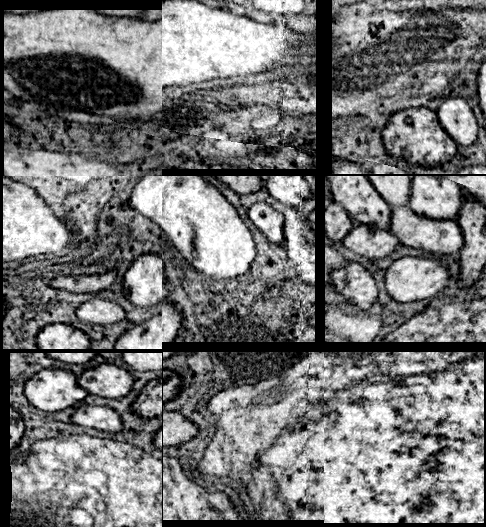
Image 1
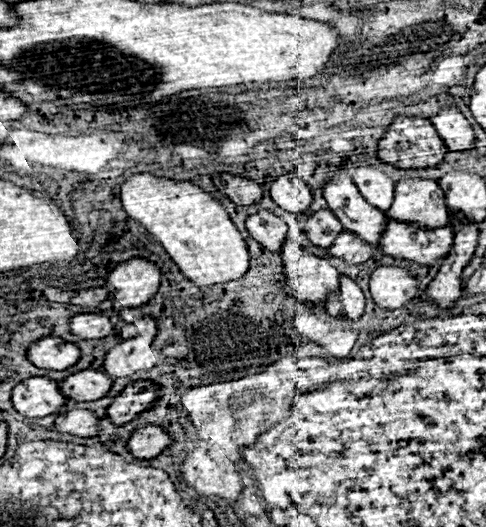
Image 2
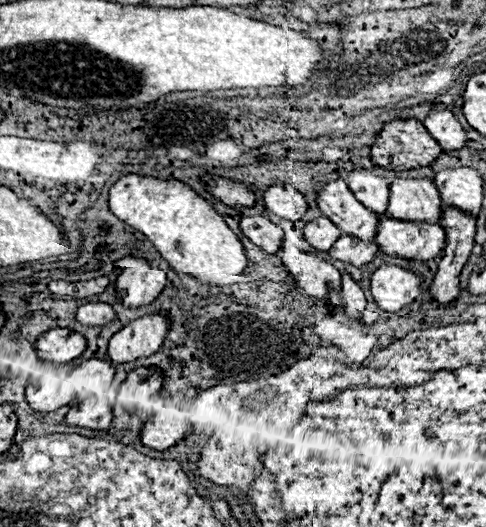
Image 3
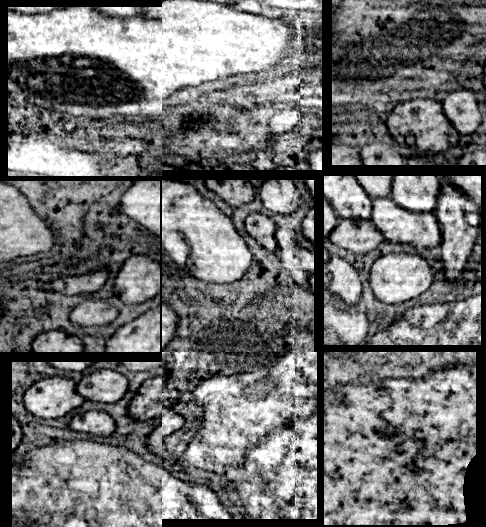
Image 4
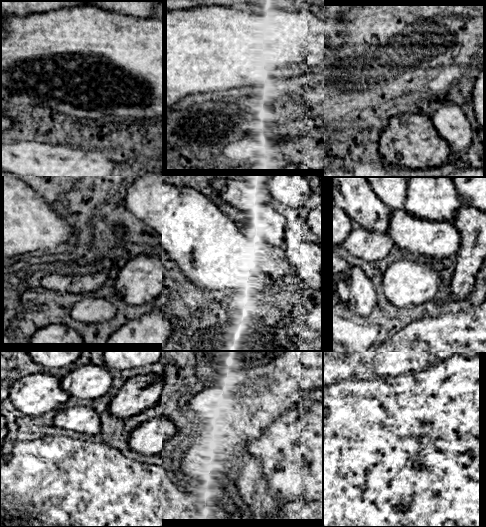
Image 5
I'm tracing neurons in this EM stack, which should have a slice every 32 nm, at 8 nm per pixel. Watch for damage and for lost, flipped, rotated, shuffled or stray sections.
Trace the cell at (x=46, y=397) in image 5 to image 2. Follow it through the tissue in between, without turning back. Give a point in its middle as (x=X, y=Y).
(x=37, y=397)

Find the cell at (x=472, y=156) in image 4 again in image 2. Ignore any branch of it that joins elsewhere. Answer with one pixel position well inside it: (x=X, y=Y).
(x=465, y=193)

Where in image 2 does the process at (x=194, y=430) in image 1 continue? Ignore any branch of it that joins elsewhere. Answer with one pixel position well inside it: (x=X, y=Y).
(x=148, y=442)

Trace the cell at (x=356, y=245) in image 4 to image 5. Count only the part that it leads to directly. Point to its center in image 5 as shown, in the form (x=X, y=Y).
(x=362, y=243)

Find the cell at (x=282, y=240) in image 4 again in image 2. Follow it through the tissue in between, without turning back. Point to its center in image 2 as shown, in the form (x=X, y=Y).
(x=309, y=278)

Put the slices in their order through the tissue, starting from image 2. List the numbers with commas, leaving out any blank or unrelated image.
2, 3, 5, 1, 4

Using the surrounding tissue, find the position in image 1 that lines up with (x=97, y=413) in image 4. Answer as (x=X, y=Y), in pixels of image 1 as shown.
(x=104, y=408)

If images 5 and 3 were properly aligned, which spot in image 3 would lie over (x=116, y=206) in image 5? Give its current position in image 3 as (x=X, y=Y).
(x=98, y=207)

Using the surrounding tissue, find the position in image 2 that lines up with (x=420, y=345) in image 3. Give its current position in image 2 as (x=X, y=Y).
(x=408, y=335)

